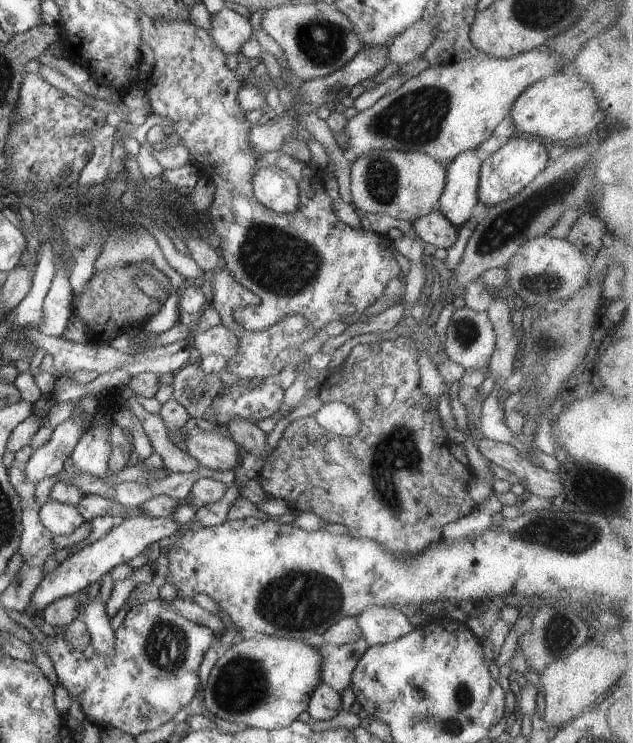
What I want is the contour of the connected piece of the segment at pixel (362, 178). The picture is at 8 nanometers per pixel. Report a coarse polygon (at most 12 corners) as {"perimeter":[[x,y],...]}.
{"perimeter":[[424,151],[351,161],[360,212],[413,224],[434,210],[444,166]]}

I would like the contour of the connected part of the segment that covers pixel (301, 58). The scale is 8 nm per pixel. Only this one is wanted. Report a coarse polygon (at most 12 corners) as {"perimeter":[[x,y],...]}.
{"perimeter":[[334,3],[266,10],[260,26],[297,82],[362,50]]}

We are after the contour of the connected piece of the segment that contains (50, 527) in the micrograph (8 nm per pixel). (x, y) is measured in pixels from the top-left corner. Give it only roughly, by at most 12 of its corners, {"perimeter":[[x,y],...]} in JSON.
{"perimeter":[[48,501],[41,524],[54,536],[71,535],[85,522],[72,504]]}

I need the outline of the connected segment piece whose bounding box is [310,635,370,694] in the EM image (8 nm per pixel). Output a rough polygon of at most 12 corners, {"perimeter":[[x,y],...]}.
{"perimeter":[[322,635],[310,643],[322,656],[321,682],[342,694],[370,648],[361,637],[343,646]]}

